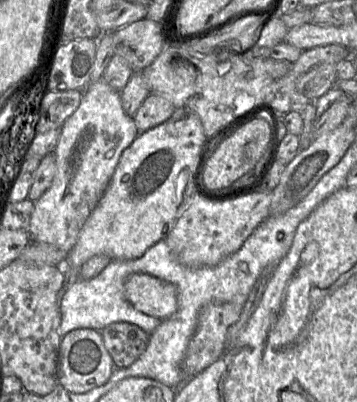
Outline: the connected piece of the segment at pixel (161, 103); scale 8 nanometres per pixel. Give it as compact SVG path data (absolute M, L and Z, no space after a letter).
M150 93L133 116L139 134L167 121L175 109L165 96Z

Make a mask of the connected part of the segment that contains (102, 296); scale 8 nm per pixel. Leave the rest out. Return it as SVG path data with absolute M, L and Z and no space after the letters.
M111 260L97 276L88 280L78 278L71 283L60 305L61 323L58 328L60 337L64 337L70 331L79 328L101 331L106 326L116 322L135 324L150 335L162 320L138 311L126 299L124 283L127 277L133 273L157 276L150 273L150 271L145 271L144 268L141 268L141 265L126 265L126 263L120 264L115 263L115 260Z

